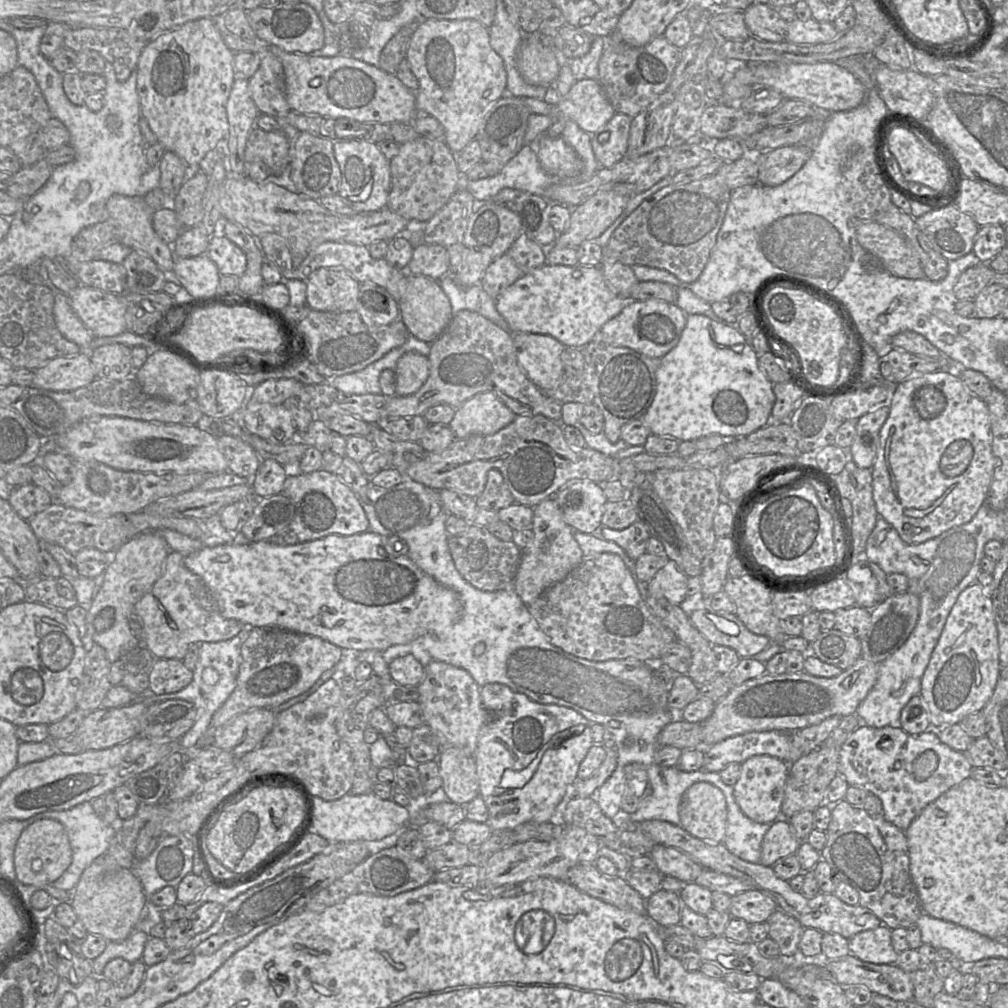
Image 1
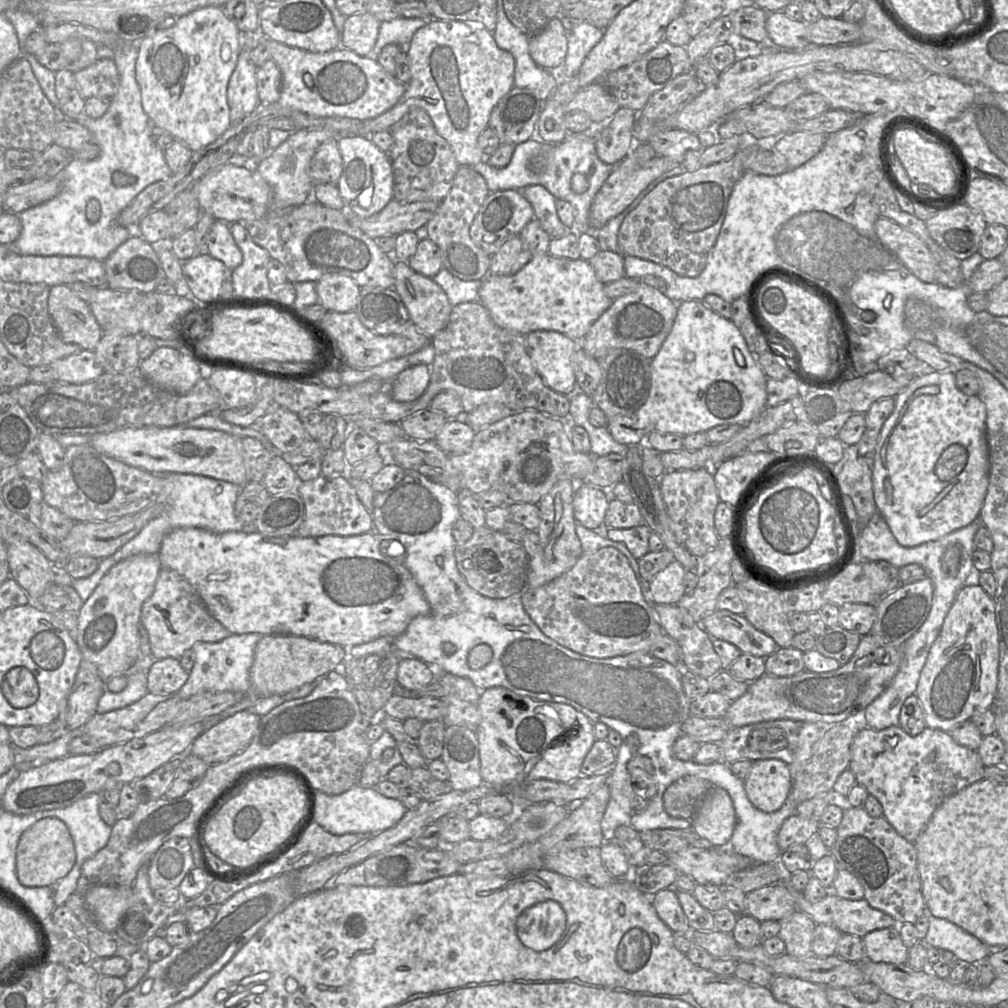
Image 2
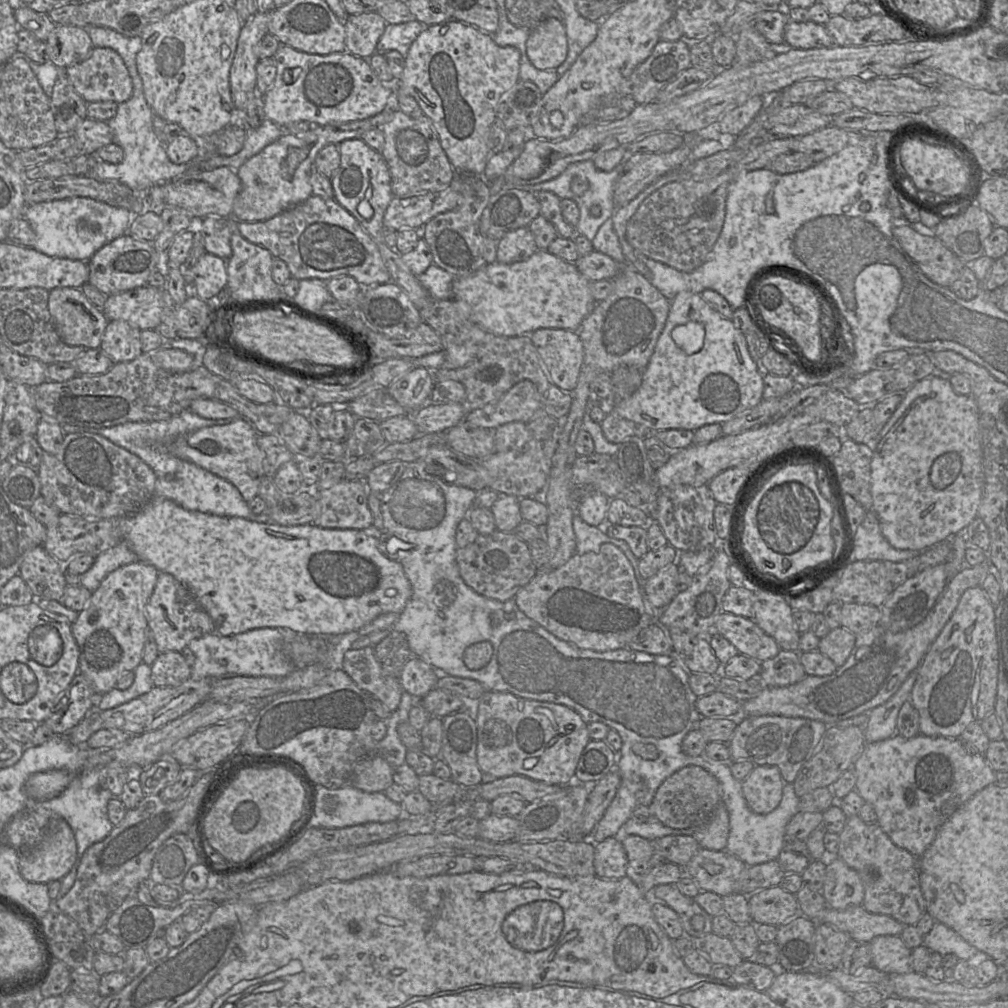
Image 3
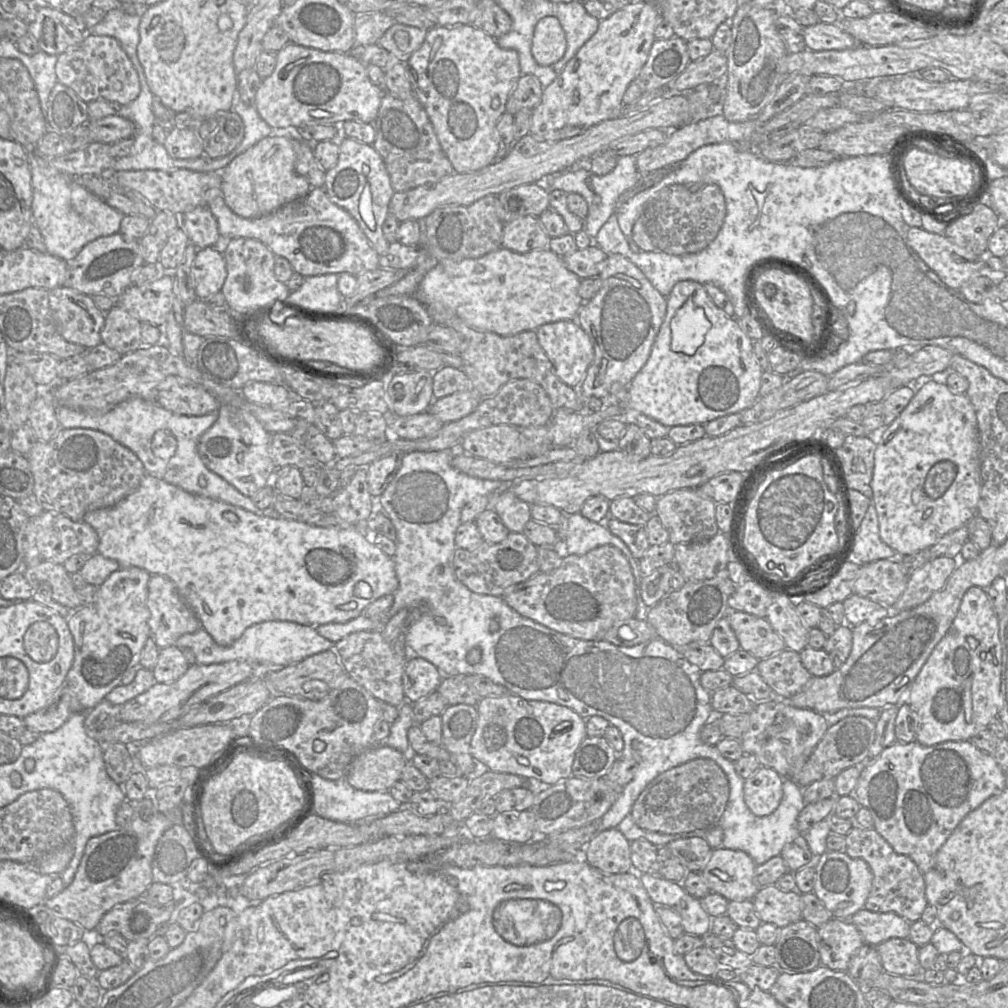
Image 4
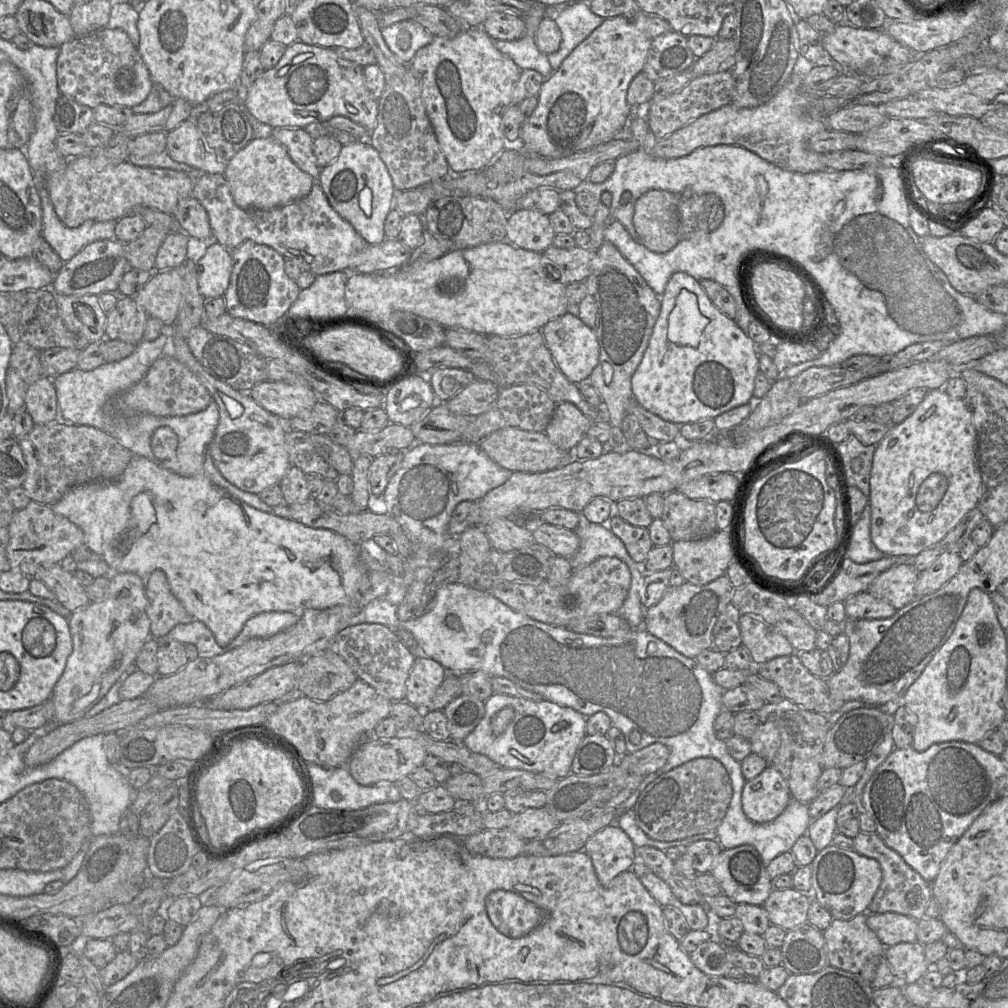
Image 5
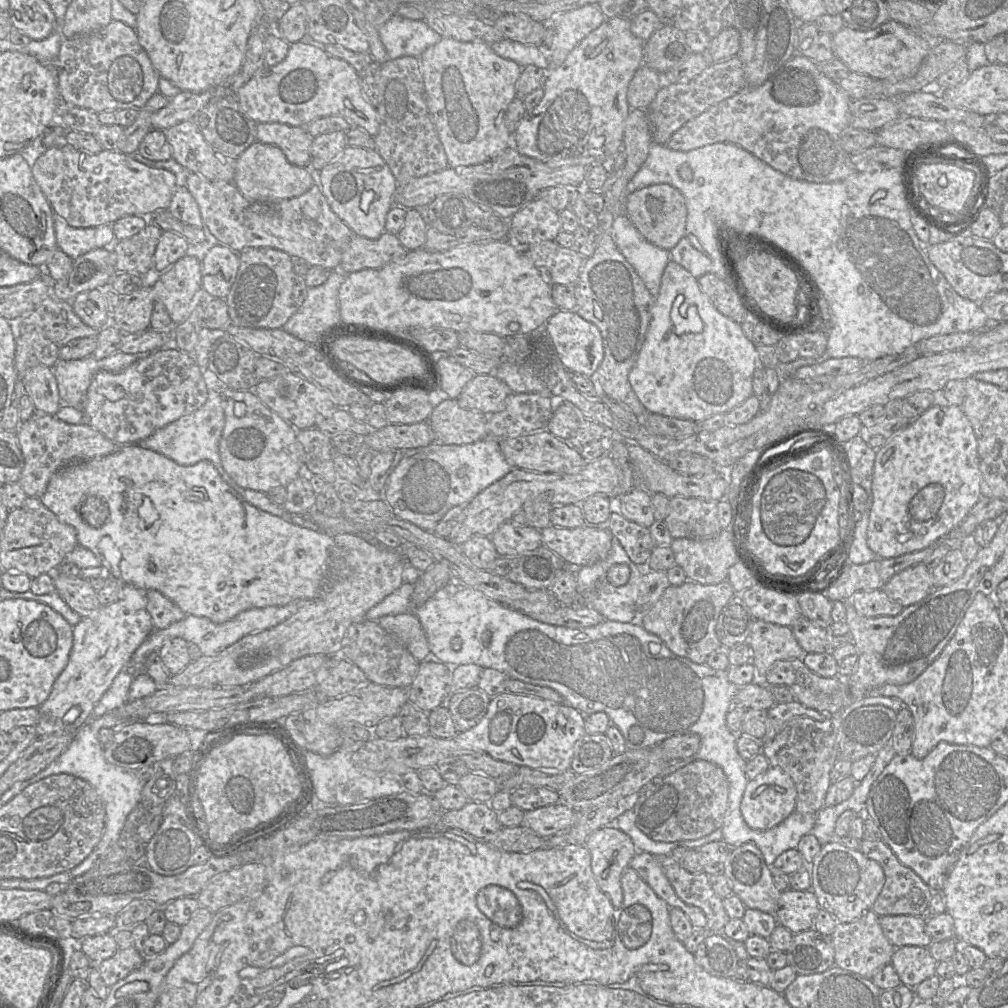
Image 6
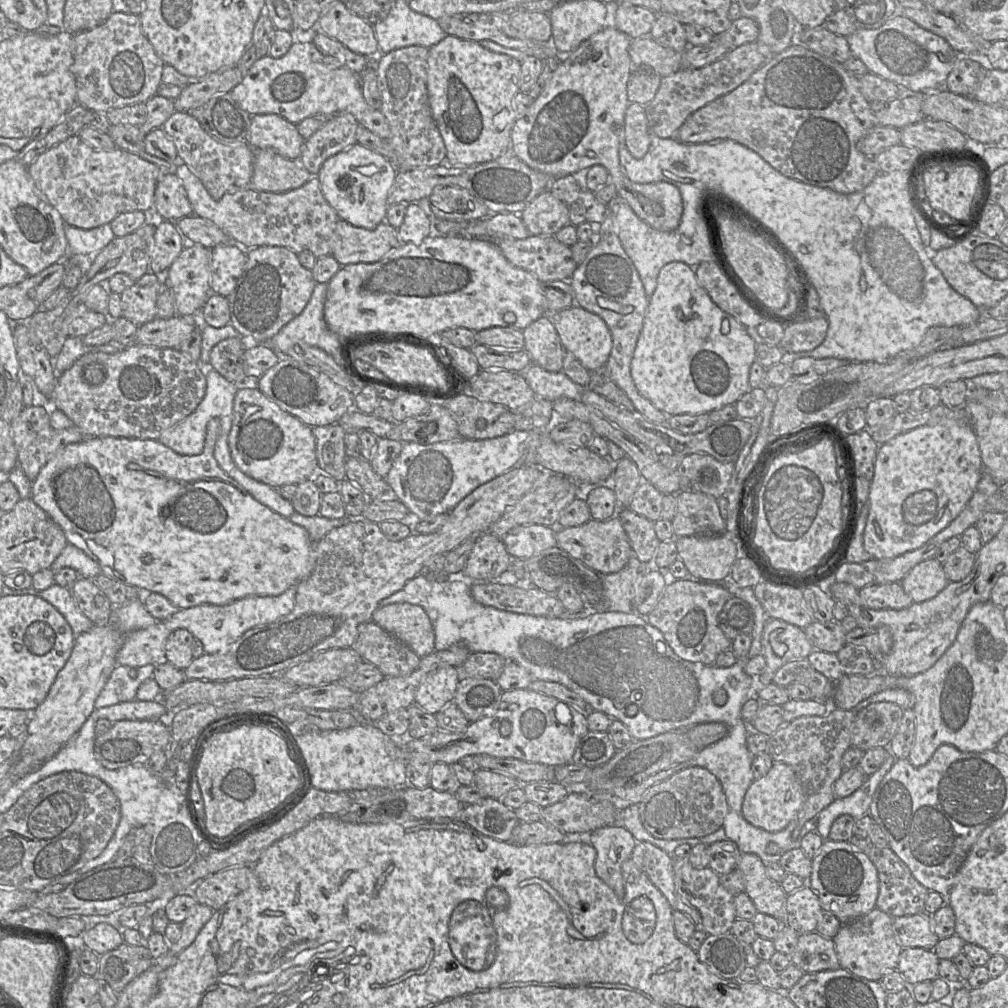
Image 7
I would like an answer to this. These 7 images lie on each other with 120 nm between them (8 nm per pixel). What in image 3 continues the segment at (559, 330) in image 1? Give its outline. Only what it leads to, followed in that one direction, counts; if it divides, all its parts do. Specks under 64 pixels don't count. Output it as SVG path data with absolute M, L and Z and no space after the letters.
M537 250L528 259L512 264L495 261L469 276L455 277L452 292L452 299L458 302L471 322L484 331L501 337L530 335L540 328L578 332L581 323L596 305L590 291L590 281L579 272L575 262L567 262L547 250Z

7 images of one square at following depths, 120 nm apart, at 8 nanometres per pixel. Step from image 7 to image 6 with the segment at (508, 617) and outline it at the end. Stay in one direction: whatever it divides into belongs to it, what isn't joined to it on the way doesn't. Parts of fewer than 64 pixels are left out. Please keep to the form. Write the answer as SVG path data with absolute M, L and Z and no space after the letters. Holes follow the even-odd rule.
M614 536L611 550L604 560L578 568L576 571L578 603L568 606L592 608L605 619L598 625L587 628L572 629L537 621L489 599L482 592L462 582L448 583L420 608L414 607L411 603L413 584L403 582L399 589L371 608L366 613L365 620L377 621L384 616L412 613L418 618L425 632L432 659L437 659L451 667L476 664L483 669L500 671L511 679L551 688L563 697L564 703L584 716L604 712L611 724L620 730L627 750L654 747L673 736L698 735L701 740L699 750L691 757L668 764L657 777L666 777L698 760L710 761L720 766L729 783L728 806L721 827L722 840L732 847L754 842L762 852L766 863L773 865L781 853L789 849L797 849L800 839L811 833L817 814L799 813L795 810L779 825L768 830L755 830L746 824L741 814L740 804L749 781L745 774L747 761L740 756L736 747L739 734L731 732L726 724L726 716L734 705L734 697L739 687L729 680L727 670L713 669L707 664L696 664L687 658L675 655L658 636L646 631L639 624L636 600L645 572L645 567L631 561ZM614 565L627 565L631 569L627 584L614 587L607 581L606 574ZM633 726L639 726L644 731L644 739L639 744L633 744L629 739L629 732Z

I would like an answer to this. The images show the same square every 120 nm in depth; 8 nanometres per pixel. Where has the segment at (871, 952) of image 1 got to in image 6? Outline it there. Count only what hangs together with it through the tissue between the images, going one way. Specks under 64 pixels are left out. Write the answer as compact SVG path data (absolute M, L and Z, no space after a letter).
M921 946L896 948L890 963L897 972L901 983L912 989L935 975L938 964L928 947Z

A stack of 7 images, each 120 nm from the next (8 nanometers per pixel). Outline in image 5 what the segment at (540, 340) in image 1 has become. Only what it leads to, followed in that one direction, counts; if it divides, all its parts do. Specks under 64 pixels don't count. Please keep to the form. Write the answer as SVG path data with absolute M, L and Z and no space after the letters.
M576 308L549 321L543 328L545 343L560 371L573 383L588 382L599 362L599 343L595 333L576 315Z

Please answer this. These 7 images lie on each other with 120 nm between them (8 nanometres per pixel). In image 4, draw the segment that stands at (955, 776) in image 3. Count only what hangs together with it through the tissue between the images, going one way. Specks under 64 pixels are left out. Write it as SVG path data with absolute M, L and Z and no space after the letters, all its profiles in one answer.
M916 740L910 743L896 741L889 747L885 748L877 758L863 767L854 790L854 796L862 807L867 808L870 811L874 820L874 829L893 847L897 853L910 857L916 863L919 870L925 874L932 869L935 864L938 851L953 831L958 827L961 821L987 799L1002 792L1006 787L1006 774L1000 768L993 755L978 749L970 740L945 741L932 746L923 746Z

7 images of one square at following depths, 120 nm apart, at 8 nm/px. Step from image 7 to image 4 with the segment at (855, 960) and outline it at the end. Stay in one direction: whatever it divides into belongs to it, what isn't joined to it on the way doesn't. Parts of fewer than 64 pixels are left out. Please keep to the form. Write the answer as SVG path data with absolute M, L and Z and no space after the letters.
M831 918L817 928L821 964L846 971L857 950L865 944L857 927L848 919Z

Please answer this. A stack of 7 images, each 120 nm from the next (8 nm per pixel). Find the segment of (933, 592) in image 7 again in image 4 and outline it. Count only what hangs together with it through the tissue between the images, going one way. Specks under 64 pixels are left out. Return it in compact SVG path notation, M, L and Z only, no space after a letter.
M880 559L861 566L853 593L893 607L906 589L908 578L899 562Z

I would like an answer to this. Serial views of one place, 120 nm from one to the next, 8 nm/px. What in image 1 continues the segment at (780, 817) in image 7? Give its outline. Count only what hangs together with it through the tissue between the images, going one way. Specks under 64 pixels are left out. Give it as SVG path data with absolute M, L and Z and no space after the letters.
M757 755L741 763L740 777L733 786L734 798L741 811L757 823L774 823L781 815L789 764L769 755Z

